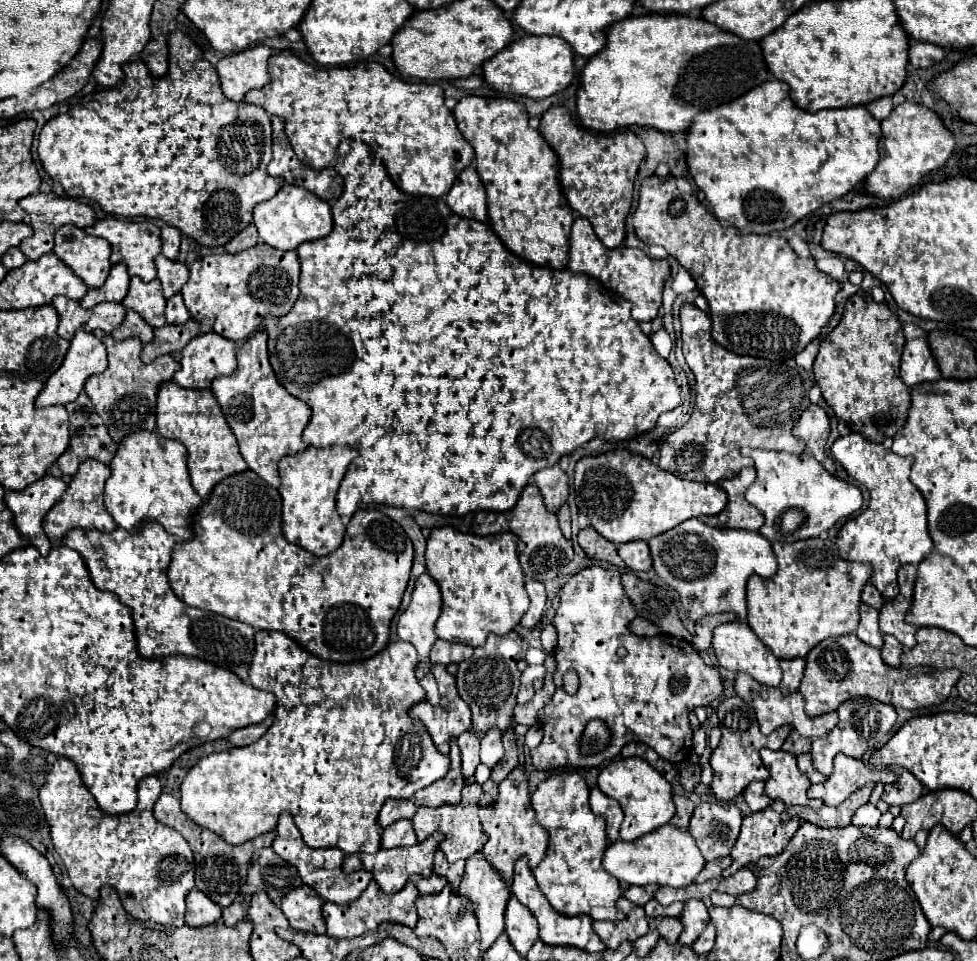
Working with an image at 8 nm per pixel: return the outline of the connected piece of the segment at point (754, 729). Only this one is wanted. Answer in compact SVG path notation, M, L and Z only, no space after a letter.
M739 696L725 698L717 706L717 716L719 716L719 728L723 732L723 736L721 736L719 748L713 750L711 760L709 760L713 774L715 774L713 782L711 782L711 790L719 800L729 802L737 794L741 794L753 780L769 778L769 772L761 764L761 756L759 756L759 750L767 746L767 736L761 734L753 708L749 708Z

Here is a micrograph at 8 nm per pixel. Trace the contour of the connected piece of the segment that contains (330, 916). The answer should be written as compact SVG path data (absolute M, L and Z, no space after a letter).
M371 880L369 886L365 888L365 892L357 900L351 900L349 904L343 904L343 906L333 904L333 902L323 904L323 918L327 922L327 934L333 938L355 938L355 936L361 936L365 932L377 930L377 926L381 922L399 922L399 924L405 924L409 928L415 928L415 924L417 924L415 898L417 896L419 896L419 892L417 892L417 886L413 882L407 882L395 894L385 894L377 886L377 882Z

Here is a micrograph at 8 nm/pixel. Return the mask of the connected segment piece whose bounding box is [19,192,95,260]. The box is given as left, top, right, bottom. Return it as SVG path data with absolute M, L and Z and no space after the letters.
M49 192L49 194L33 194L33 196L27 196L27 198L21 198L19 206L29 214L29 224L33 228L33 236L25 238L19 244L21 252L29 260L37 260L39 256L43 256L43 254L53 250L53 234L63 224L73 224L73 226L85 228L85 226L91 226L95 222L95 212L93 212L93 208L89 204L79 202L75 198L61 198L61 196L53 194L53 192Z

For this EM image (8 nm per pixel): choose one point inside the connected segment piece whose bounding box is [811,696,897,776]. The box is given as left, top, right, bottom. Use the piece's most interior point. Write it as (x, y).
(863, 722)

